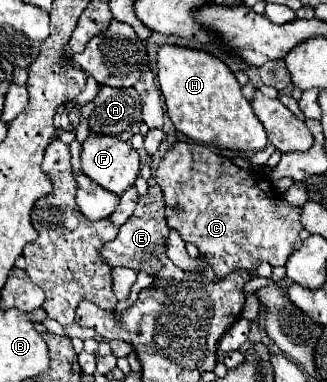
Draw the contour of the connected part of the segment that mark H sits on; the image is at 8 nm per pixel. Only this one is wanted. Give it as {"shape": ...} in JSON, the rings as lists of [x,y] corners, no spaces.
{"shape":[[[161,45],[157,53],[157,77],[165,97],[167,115],[183,135],[229,151],[255,153],[265,149],[267,133],[257,121],[251,103],[243,97],[239,81],[221,59],[199,49]]]}

